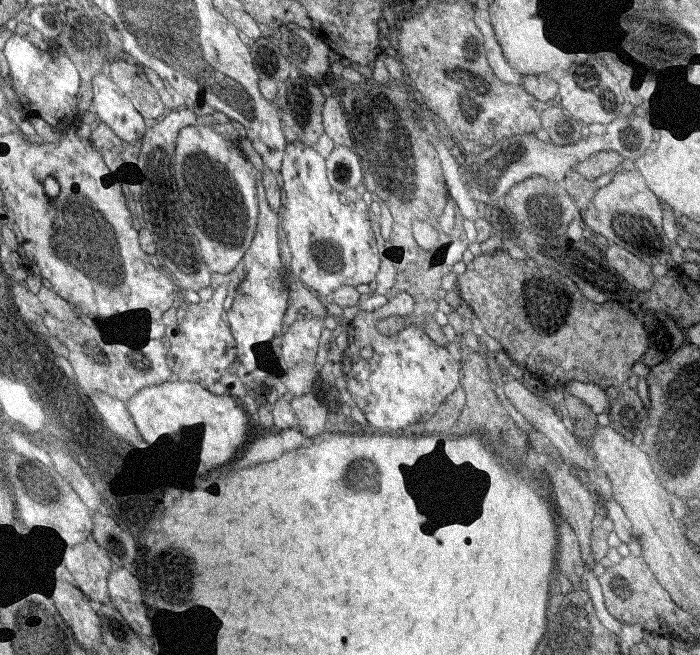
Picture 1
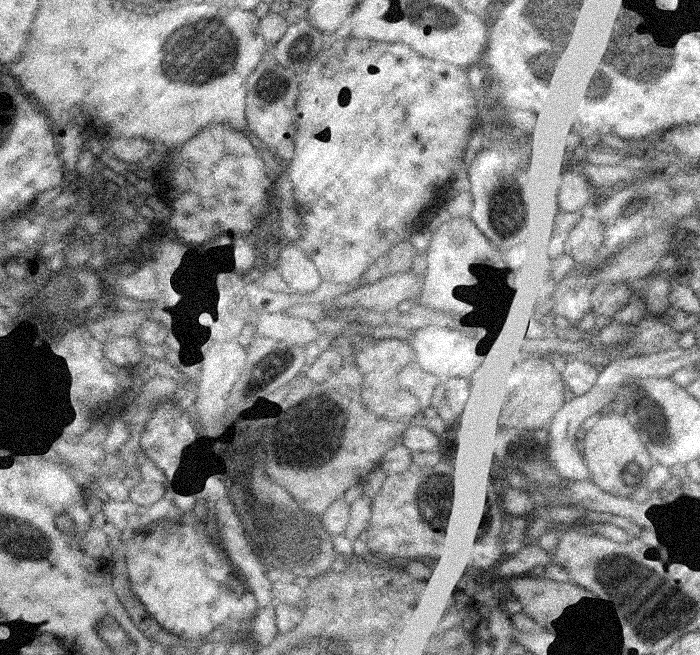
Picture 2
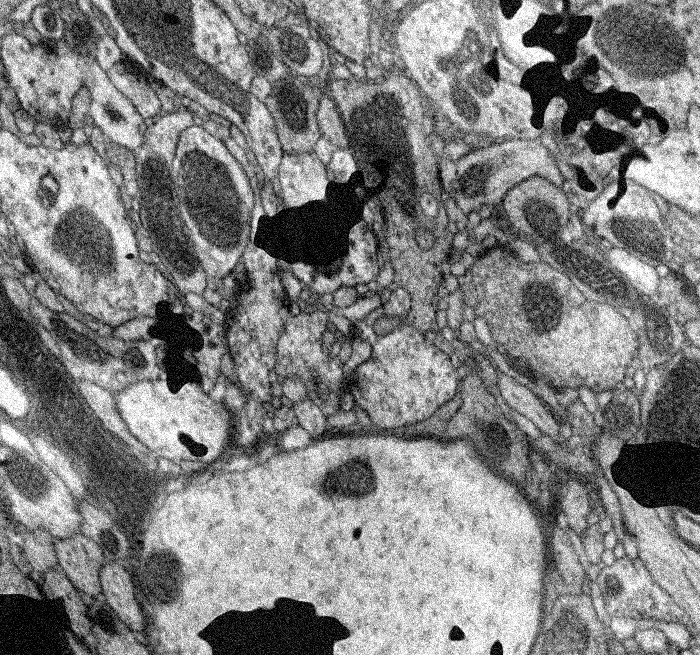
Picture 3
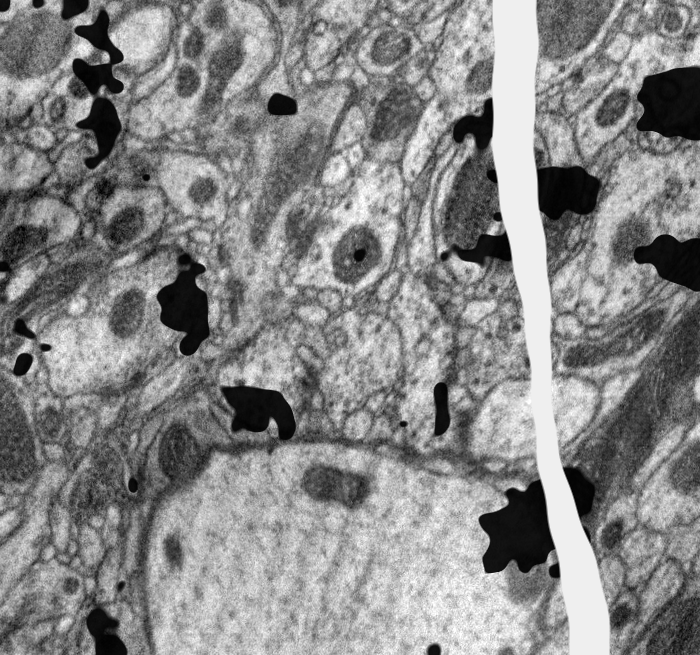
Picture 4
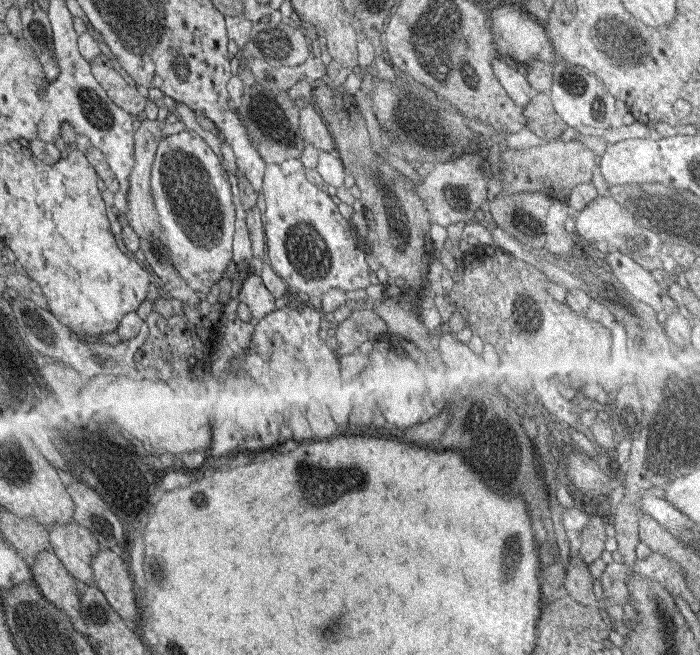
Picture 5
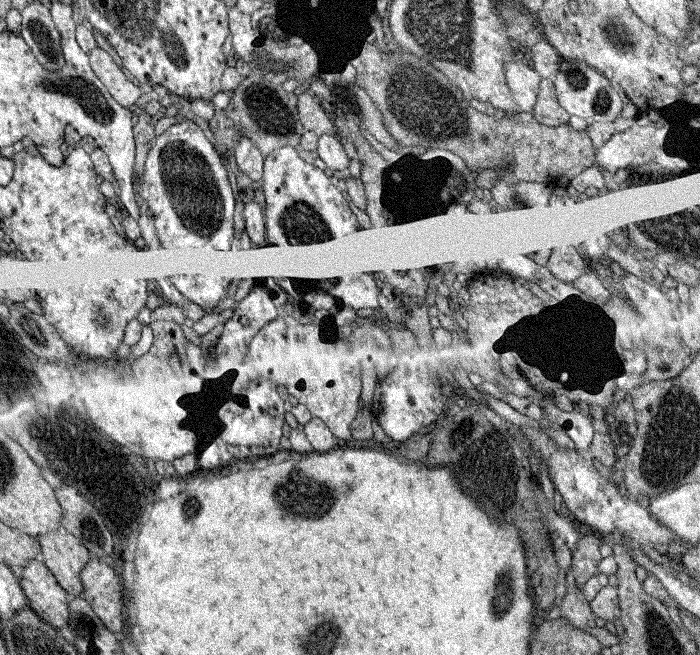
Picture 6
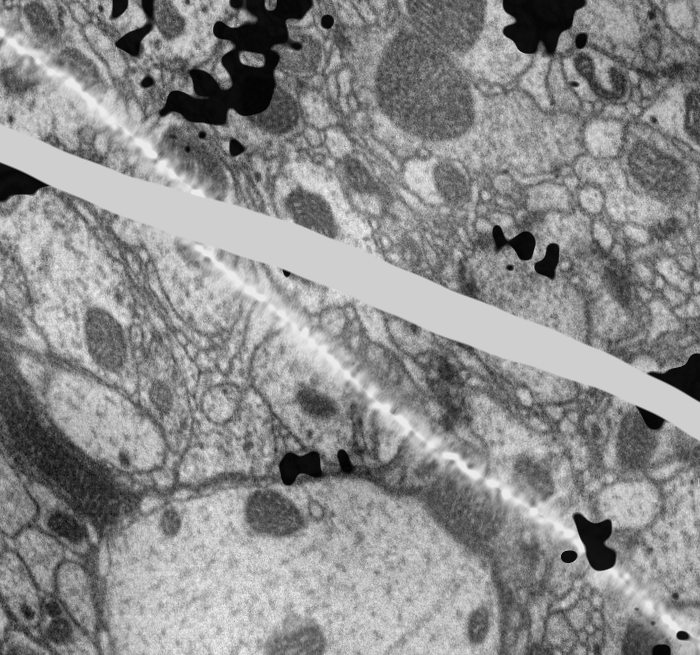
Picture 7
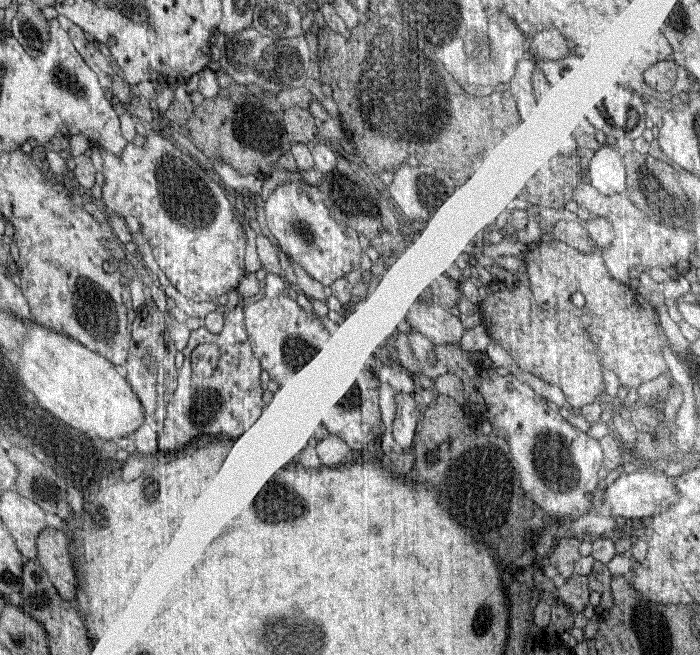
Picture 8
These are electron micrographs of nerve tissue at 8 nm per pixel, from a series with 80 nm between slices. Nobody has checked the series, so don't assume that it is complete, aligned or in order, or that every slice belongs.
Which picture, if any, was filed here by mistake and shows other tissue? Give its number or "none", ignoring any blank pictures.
2

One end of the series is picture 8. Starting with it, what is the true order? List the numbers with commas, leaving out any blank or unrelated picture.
8, 7, 6, 5, 4, 3, 1

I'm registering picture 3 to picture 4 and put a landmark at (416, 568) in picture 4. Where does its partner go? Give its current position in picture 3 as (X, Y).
(258, 565)

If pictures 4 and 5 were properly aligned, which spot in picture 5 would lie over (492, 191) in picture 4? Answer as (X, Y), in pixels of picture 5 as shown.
(178, 191)

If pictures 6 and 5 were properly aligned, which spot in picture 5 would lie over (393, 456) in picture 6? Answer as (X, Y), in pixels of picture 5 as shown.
(395, 445)

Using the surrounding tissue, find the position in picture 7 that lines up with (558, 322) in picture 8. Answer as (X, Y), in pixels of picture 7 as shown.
(542, 284)

